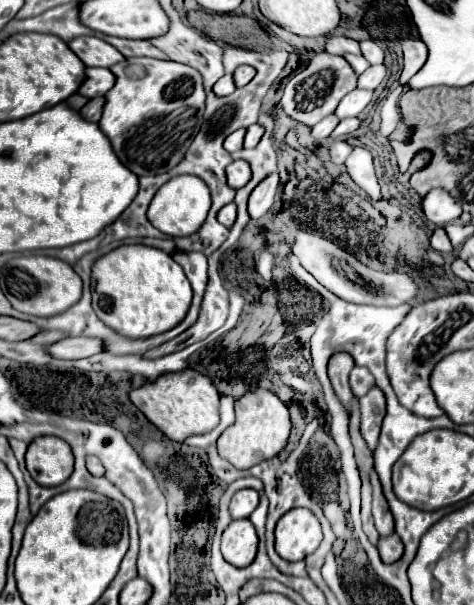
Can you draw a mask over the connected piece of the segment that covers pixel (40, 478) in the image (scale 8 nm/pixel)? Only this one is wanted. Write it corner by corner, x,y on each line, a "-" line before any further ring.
38,436
28,446
26,468
40,486
56,486
70,478
74,456
62,438

